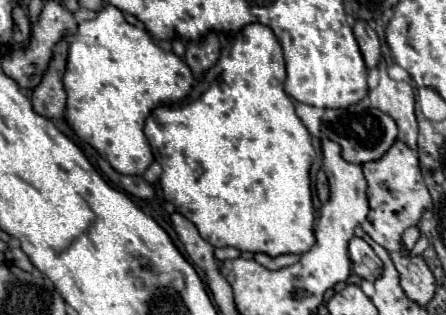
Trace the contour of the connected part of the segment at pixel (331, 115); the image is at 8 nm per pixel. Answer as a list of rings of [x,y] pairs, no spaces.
[[[354,104],[344,110],[326,110],[322,118],[322,134],[342,146],[344,160],[354,164],[366,164],[372,160],[380,160],[380,156],[388,152],[388,148],[398,138],[398,128],[388,114],[376,108],[364,108],[360,104]]]

